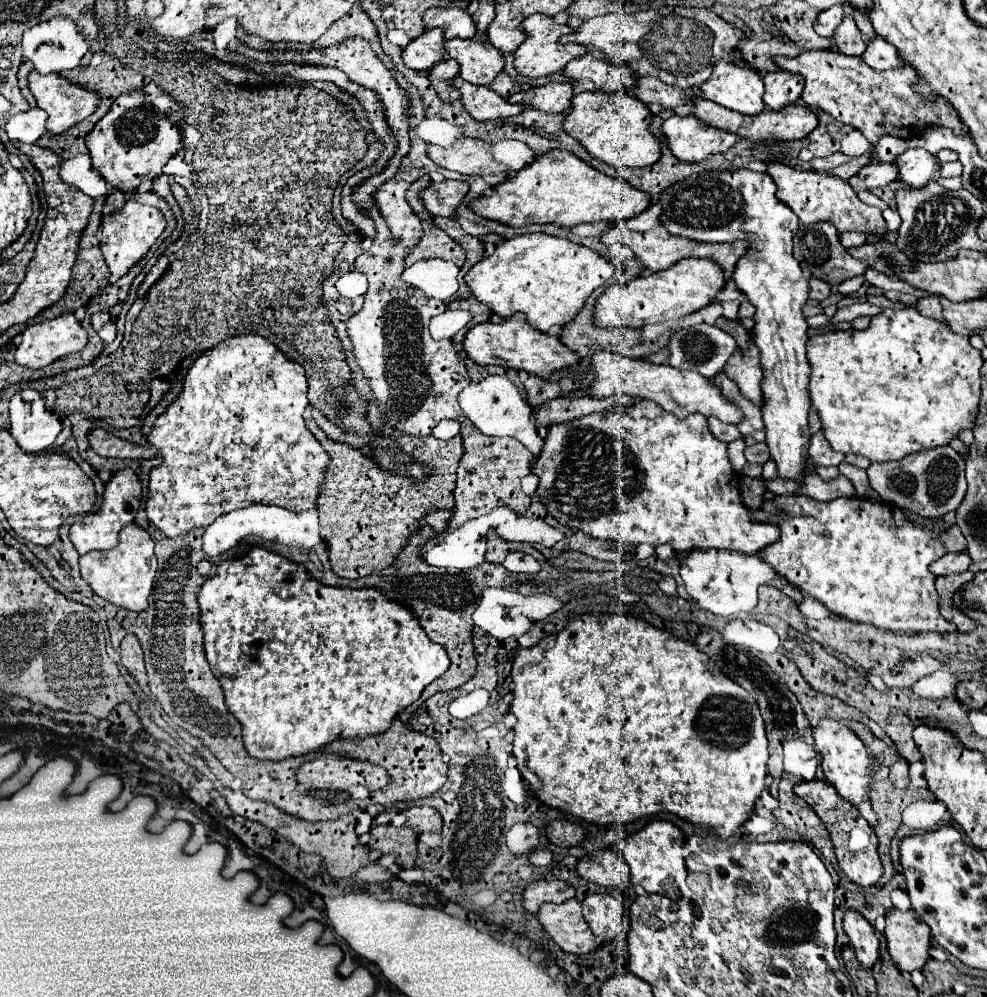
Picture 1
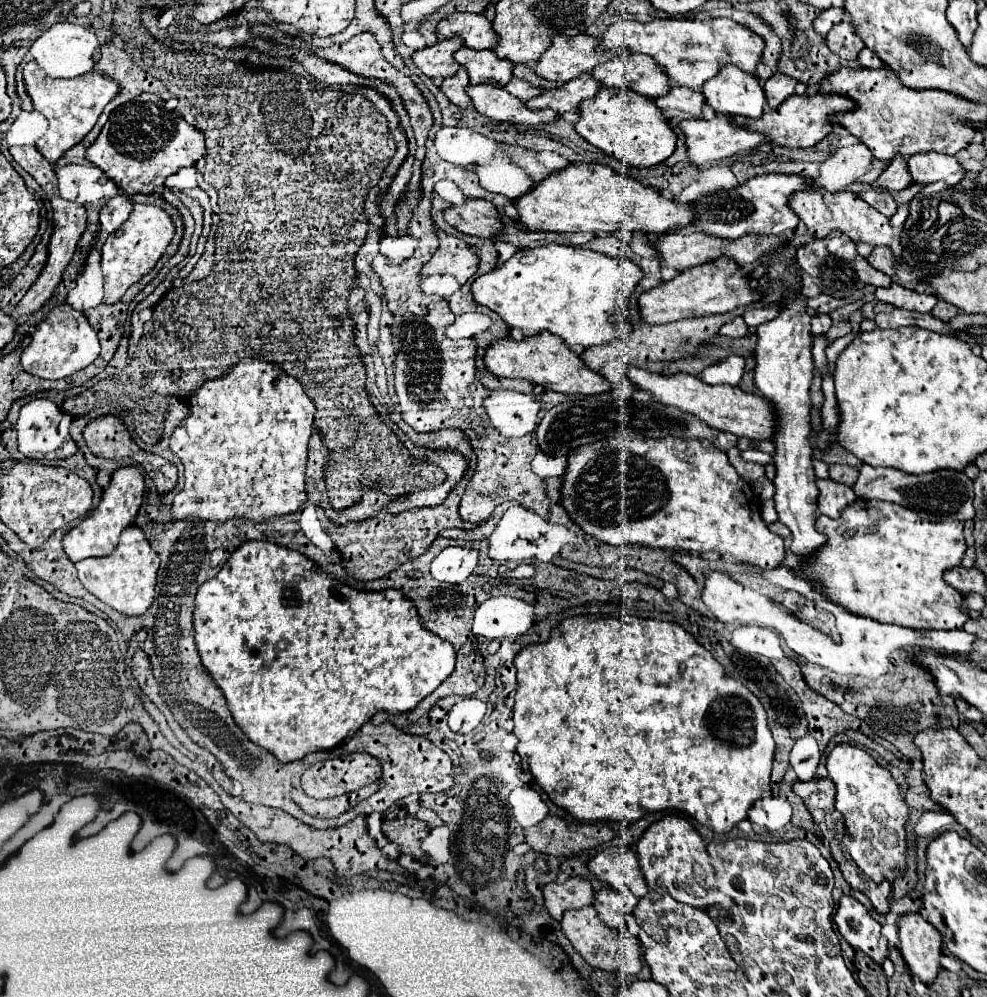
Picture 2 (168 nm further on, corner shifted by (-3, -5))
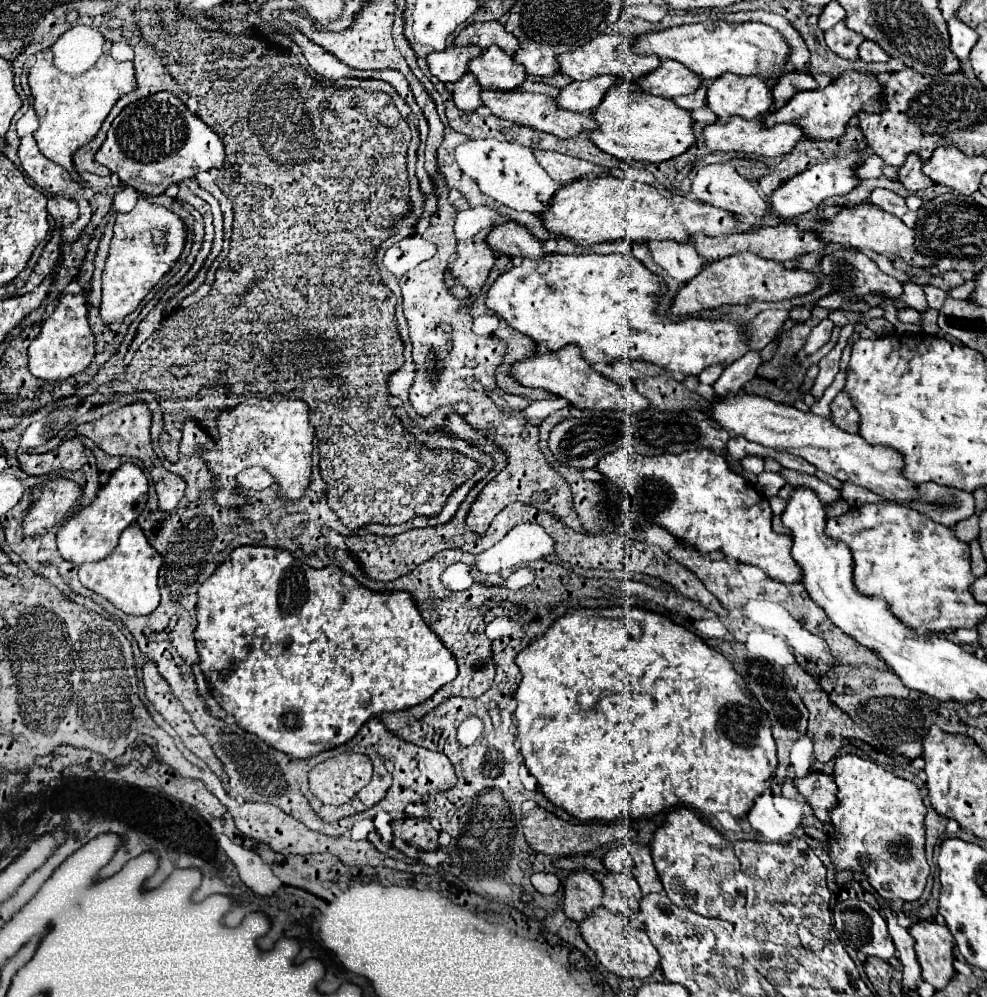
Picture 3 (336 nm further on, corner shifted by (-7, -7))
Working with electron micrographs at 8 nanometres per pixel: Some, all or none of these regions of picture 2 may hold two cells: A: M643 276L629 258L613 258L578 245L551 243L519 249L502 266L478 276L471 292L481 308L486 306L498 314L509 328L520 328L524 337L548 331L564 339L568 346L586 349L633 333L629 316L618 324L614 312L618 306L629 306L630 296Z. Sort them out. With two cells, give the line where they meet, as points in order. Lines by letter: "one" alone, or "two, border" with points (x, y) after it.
A: one

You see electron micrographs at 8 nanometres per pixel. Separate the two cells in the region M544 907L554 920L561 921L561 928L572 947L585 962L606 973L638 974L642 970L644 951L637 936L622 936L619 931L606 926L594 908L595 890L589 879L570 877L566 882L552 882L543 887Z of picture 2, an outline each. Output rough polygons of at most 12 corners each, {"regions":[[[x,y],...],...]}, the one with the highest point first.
{"regions":[[[570,877],[543,887],[544,907],[554,920],[594,905],[589,879]],[[593,905],[564,912],[561,928],[593,968],[638,974],[638,937],[606,926]]]}

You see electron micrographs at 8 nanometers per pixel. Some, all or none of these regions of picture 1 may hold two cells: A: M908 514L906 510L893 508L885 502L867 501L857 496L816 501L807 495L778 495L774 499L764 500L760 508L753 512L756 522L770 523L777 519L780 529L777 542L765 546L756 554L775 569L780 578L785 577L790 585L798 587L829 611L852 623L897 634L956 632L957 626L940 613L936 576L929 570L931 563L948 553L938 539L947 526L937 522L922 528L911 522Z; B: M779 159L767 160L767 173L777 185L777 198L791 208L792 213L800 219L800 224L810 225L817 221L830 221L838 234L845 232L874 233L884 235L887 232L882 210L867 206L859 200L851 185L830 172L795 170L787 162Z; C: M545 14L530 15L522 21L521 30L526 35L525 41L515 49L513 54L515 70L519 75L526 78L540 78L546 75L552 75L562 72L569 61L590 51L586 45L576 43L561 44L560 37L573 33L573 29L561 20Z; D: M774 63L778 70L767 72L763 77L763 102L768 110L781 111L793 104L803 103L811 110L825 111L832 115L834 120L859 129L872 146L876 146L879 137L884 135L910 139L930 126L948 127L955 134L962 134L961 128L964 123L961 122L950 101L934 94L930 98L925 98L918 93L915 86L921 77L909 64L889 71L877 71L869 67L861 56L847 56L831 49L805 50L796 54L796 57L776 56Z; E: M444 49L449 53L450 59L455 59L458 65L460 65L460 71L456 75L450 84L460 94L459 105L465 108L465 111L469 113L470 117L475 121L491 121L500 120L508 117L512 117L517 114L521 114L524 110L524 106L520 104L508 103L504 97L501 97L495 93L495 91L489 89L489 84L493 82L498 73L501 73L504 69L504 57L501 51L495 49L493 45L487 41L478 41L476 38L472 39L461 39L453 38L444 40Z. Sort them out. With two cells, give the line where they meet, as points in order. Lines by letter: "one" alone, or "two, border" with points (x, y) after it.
A: one
B: one
C: one
D: two, border (778, 70), (792, 71), (803, 80), (799, 97), (801, 102)
E: two, border (458, 75), (474, 84), (488, 86)

